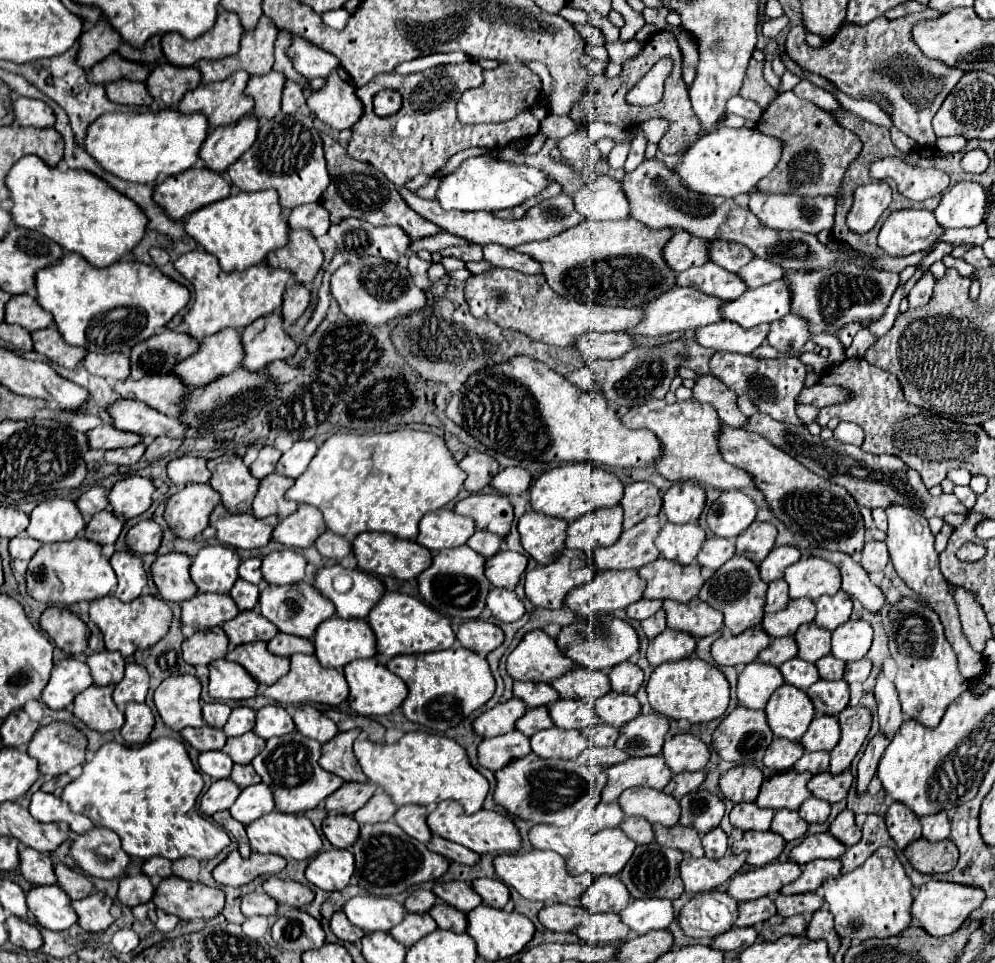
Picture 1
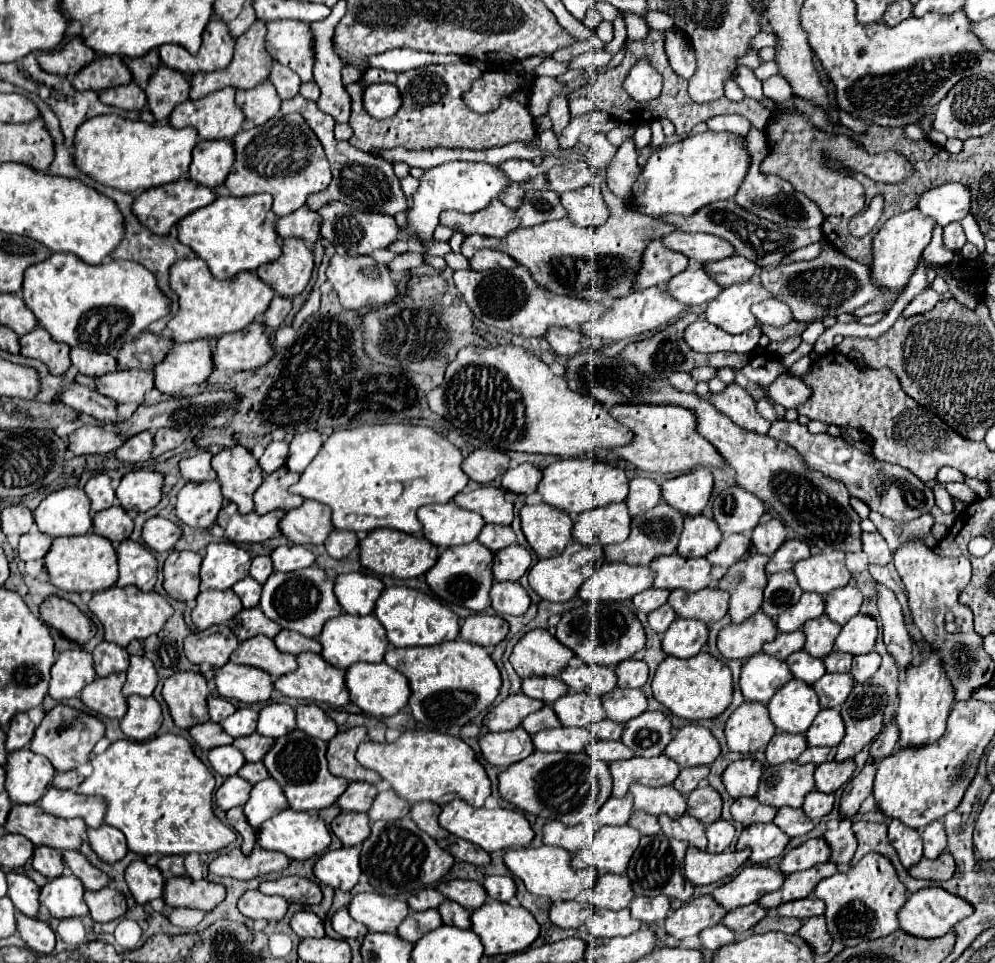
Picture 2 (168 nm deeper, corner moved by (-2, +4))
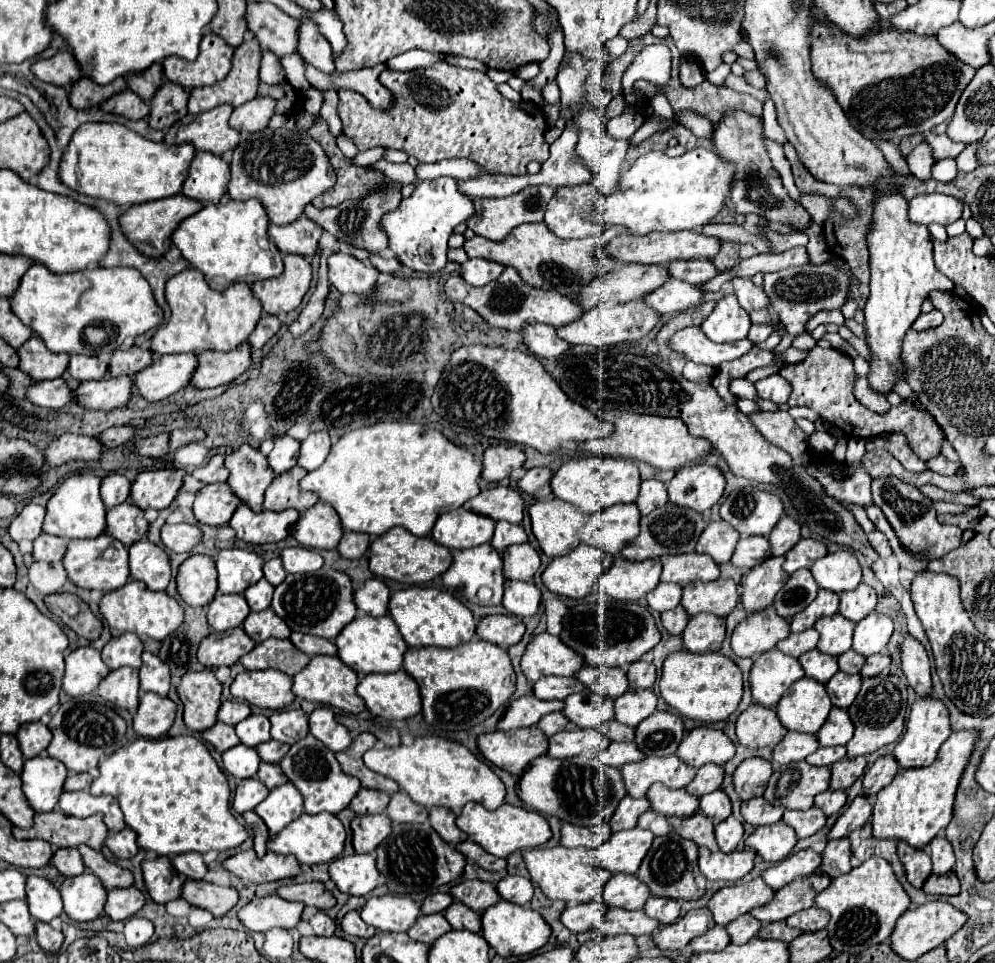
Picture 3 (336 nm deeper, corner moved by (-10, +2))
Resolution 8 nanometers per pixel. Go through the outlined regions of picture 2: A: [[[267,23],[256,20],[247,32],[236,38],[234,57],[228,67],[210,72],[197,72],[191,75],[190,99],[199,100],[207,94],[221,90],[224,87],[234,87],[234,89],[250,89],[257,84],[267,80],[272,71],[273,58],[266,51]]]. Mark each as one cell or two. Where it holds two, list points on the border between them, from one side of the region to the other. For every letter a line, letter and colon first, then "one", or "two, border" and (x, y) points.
A: one

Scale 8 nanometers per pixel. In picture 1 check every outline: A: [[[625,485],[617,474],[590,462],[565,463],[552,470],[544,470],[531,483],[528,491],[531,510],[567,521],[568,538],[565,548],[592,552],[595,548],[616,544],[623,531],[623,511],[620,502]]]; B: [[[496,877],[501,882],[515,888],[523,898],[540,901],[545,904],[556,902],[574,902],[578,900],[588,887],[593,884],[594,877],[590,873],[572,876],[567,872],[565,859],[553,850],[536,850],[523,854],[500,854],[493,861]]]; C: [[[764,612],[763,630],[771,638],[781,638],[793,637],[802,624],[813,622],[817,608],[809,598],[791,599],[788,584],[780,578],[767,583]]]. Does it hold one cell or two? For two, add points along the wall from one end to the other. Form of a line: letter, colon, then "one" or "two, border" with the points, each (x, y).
A: two, border (619, 505), (616, 504), (588, 511), (569, 523)
B: one
C: two, border (790, 598), (785, 608), (765, 614)

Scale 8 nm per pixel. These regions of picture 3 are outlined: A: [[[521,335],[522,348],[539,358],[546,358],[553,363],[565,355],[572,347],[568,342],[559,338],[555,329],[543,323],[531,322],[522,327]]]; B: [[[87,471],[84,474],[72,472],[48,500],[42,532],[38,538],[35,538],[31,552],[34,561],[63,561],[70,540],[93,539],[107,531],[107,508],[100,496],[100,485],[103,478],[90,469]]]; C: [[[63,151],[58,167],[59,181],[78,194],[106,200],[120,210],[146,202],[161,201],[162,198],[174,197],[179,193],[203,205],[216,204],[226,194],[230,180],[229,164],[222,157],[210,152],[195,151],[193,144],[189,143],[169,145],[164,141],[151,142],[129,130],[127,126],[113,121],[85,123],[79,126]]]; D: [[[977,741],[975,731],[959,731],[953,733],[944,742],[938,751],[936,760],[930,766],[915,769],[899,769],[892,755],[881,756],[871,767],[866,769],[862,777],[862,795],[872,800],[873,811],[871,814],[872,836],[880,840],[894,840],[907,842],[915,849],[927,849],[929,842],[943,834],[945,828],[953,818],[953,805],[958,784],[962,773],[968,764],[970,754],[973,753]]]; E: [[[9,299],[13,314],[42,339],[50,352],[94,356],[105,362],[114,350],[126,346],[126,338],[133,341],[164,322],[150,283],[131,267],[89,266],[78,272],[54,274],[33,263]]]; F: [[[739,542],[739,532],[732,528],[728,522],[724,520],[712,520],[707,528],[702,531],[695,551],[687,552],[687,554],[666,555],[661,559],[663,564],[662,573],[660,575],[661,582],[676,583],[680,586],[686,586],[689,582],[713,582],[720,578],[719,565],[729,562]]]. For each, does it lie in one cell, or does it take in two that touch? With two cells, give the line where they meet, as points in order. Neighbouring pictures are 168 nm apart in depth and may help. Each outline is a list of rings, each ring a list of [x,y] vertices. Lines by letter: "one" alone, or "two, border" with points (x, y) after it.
A: one
B: two, border (42, 532), (65, 537), (68, 541)
C: two, border (195, 151), (188, 166), (186, 177), (181, 185), (181, 192)
D: two, border (899, 769), (891, 782), (872, 799)
E: one
F: two, border (695, 551), (709, 555), (718, 565)

